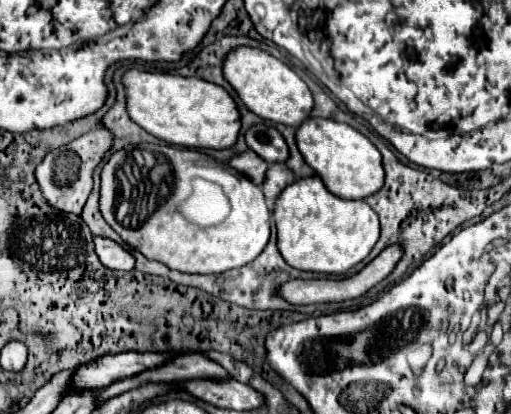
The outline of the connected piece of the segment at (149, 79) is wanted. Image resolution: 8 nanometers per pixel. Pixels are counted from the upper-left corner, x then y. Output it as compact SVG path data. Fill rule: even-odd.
M130 70L124 76L130 118L152 136L186 148L228 150L240 134L240 112L234 98L218 84L172 74Z

